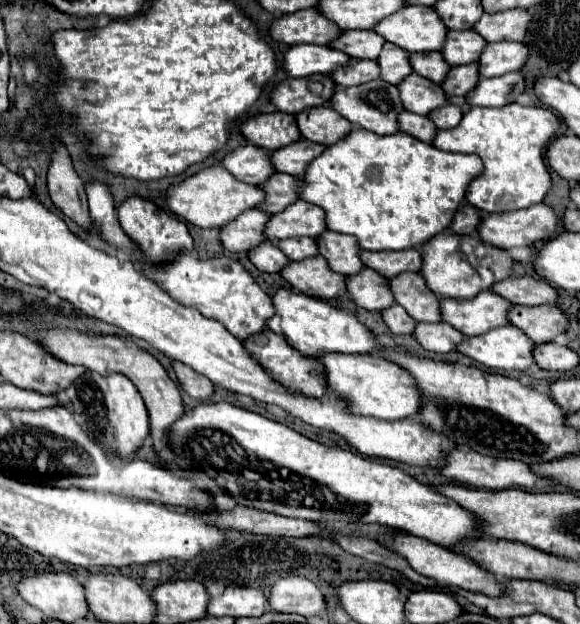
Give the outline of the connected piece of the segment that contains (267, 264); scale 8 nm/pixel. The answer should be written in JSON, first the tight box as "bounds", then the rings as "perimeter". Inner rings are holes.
{"bounds":[247,241,289,273],"perimeter":[[[263,241],[257,247],[249,249],[247,257],[259,271],[265,271],[265,273],[277,273],[281,271],[281,267],[289,263],[289,259],[279,251],[279,247],[273,241],[267,241],[267,243]]]}

